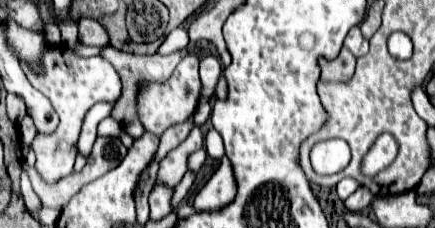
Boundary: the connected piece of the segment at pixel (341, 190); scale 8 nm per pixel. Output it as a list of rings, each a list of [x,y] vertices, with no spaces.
[[[344,178],[336,186],[338,196],[344,201],[359,188],[359,183],[353,178]]]

